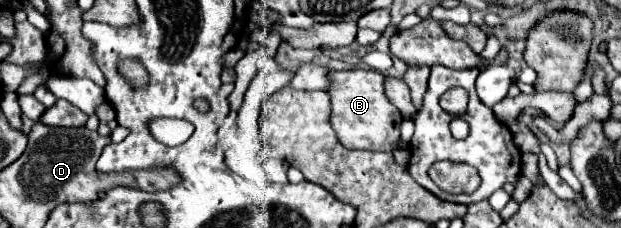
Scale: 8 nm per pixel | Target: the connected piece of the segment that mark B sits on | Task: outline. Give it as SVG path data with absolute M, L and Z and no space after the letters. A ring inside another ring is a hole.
M347 70L331 72L329 88L325 90L331 98L331 128L339 142L349 150L377 150L391 152L399 140L401 112L383 94L383 74L375 70Z

